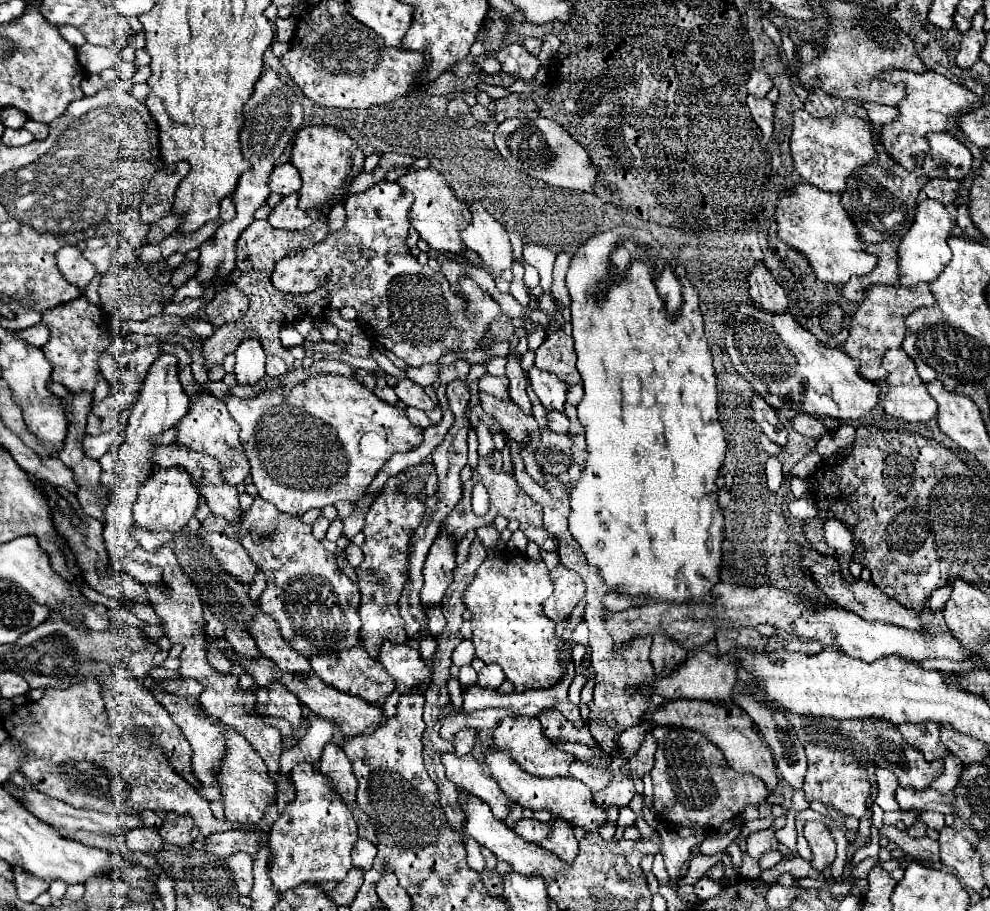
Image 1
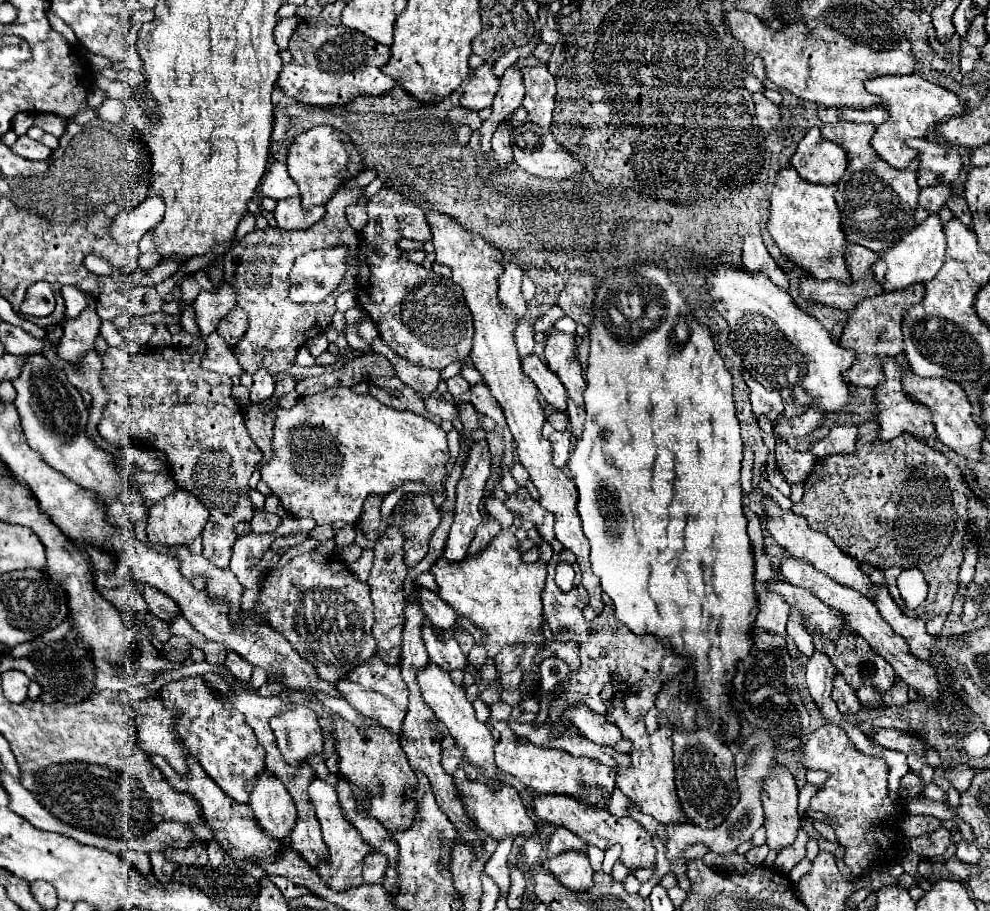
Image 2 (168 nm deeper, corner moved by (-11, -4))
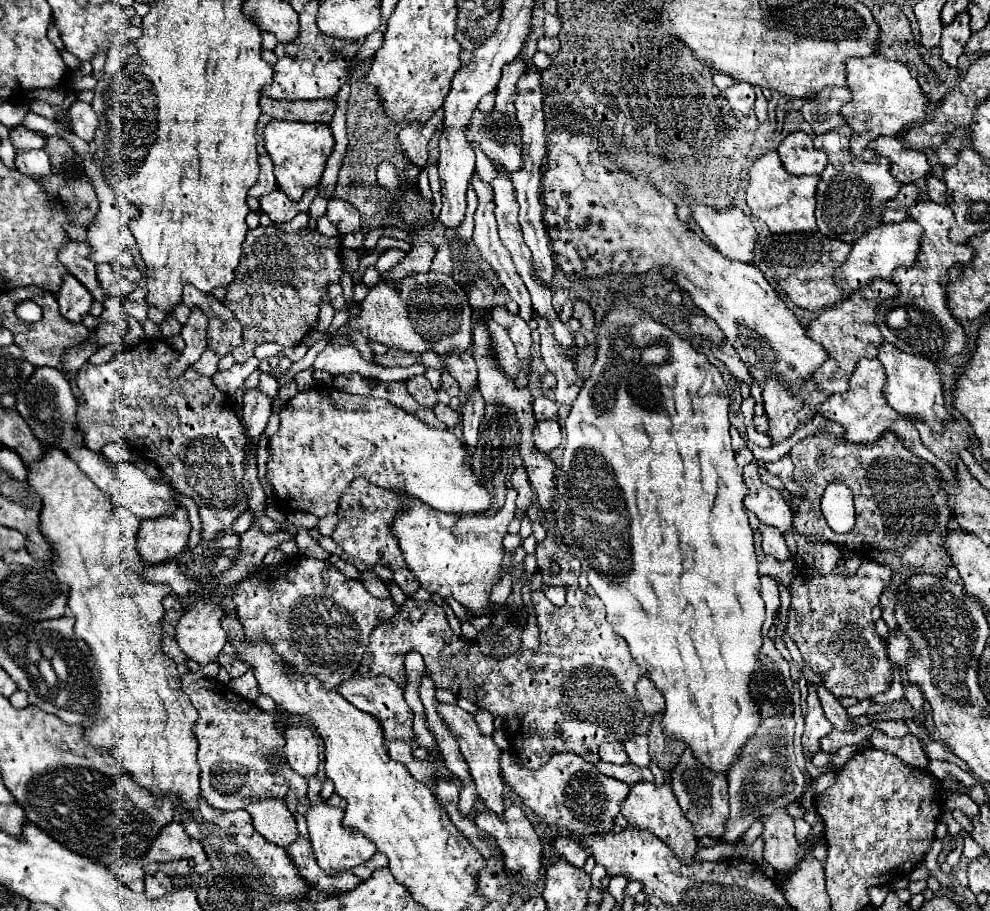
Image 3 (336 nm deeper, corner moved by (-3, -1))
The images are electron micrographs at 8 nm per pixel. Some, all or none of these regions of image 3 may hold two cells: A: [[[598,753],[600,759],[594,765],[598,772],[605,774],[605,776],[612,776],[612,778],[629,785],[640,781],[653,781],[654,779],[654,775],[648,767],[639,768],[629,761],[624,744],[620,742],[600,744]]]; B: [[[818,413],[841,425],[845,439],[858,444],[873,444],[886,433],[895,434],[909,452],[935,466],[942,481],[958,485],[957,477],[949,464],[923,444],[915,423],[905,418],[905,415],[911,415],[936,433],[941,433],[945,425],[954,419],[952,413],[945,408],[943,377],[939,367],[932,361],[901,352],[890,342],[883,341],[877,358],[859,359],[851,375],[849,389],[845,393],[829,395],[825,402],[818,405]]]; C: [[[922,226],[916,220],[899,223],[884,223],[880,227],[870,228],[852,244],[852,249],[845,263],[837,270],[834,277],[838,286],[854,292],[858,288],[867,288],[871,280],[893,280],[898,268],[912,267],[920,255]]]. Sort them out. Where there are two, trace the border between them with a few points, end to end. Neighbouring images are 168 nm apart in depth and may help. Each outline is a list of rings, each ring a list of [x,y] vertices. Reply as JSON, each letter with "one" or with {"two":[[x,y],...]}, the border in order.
{"A":{"two":[[599,759],[613,763],[628,761]]},"B":{"two":[[876,358],[885,370],[886,382],[883,395],[890,407],[904,415]]},"C":"one"}

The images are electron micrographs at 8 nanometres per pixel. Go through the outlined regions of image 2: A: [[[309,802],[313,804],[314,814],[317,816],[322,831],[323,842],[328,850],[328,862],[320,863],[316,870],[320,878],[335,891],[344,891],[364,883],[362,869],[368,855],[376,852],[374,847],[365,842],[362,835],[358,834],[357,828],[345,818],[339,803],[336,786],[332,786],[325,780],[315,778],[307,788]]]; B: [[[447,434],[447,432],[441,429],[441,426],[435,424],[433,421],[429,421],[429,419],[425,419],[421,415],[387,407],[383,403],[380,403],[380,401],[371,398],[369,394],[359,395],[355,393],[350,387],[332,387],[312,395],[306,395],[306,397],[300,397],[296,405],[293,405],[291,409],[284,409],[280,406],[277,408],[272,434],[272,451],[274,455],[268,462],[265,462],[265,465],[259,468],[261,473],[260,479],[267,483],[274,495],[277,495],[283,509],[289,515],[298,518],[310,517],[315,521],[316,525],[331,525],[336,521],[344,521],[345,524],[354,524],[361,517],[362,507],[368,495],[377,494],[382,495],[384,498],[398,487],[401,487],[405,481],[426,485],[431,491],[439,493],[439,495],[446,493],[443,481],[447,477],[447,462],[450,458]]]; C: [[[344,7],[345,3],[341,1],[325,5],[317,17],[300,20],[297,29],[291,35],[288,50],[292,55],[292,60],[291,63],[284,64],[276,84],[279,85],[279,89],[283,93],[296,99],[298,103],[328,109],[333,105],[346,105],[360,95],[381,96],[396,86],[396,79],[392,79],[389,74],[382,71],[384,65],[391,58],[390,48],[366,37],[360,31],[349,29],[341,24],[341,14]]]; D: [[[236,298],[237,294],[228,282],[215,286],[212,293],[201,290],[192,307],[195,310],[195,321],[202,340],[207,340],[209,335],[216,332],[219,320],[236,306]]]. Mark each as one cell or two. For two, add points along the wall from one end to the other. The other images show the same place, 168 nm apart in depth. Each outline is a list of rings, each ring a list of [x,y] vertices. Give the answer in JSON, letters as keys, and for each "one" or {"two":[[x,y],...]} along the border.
{"A":"one","B":"one","C":"one","D":"one"}

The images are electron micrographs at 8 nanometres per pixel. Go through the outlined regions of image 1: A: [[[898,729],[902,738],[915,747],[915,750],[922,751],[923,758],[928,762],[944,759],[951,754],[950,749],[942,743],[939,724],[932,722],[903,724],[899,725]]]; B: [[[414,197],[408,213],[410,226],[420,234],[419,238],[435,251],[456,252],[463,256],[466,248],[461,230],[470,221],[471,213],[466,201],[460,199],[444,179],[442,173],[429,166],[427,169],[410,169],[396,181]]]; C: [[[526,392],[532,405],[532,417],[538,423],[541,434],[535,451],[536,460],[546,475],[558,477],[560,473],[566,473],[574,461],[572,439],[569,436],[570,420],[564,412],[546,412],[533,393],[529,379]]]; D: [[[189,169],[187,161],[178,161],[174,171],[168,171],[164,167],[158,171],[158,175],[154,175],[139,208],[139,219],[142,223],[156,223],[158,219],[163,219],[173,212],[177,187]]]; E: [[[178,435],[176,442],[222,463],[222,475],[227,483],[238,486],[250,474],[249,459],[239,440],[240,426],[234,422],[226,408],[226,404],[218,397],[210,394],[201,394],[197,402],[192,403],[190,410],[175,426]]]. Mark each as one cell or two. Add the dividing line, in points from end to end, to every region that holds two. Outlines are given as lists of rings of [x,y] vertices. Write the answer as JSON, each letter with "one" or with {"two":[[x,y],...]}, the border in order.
{"A":"one","B":"one","C":{"two":[[546,412],[546,424],[558,433],[568,434]]},"D":"one","E":"one"}

